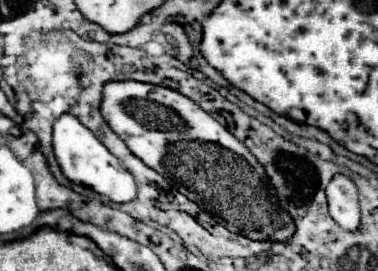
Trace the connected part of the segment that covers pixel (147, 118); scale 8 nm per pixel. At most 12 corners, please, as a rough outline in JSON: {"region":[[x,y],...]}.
{"region":[[108,82],[102,116],[230,232],[294,220],[254,154],[196,102]]}

